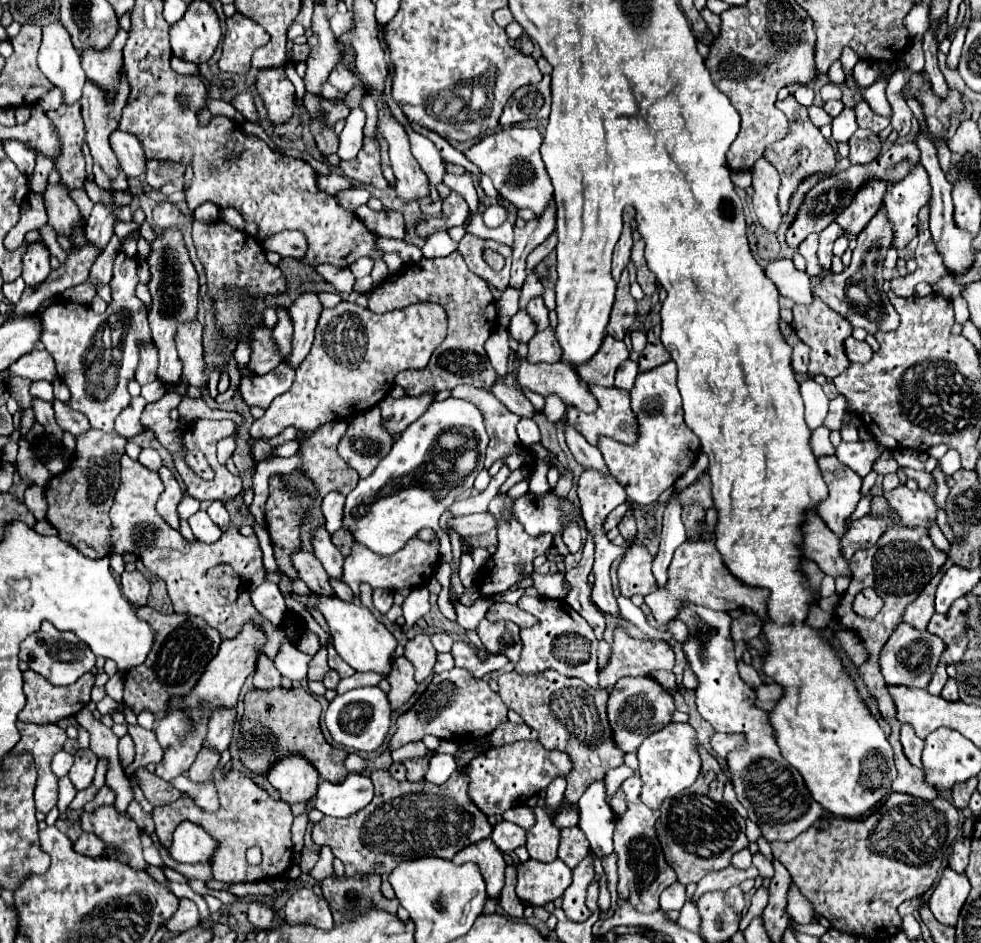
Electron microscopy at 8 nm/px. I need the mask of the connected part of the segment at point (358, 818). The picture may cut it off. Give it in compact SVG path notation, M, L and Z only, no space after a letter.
M458 766L452 776L444 784L432 784L428 780L418 782L396 782L388 770L372 770L370 778L374 778L374 800L348 818L332 818L324 816L320 822L312 828L312 838L318 846L328 844L336 858L340 858L346 866L346 876L356 874L390 874L394 866L400 860L410 860L418 856L438 856L452 860L456 852L466 848L468 844L474 844L482 838L488 838L492 832L492 824L488 822L488 816L470 800L468 796L468 784L470 778L466 774L466 766Z

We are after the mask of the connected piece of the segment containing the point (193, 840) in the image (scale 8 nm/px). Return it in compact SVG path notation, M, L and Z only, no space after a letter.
M184 820L174 830L170 856L186 864L206 864L214 858L218 840L212 838L200 824Z

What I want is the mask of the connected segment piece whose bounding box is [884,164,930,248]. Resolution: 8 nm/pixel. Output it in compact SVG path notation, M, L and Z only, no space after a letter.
M918 164L896 184L888 186L884 204L894 228L894 246L904 248L918 234L918 210L930 200L926 170Z

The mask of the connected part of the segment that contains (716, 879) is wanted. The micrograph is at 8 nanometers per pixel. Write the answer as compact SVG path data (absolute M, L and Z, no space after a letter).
M732 866L724 868L724 870L718 870L718 872L708 872L698 884L696 884L696 892L694 896L690 898L694 904L700 900L702 894L706 892L724 892L732 886L738 886L742 880L746 878L756 878L758 876L758 870L754 866L750 866L748 870L736 870Z

